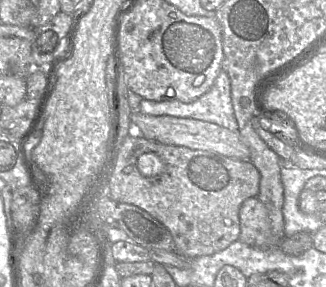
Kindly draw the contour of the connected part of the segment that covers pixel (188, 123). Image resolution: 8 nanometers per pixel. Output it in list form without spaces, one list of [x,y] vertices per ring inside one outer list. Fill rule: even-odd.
[[[140,111],[132,112],[131,122],[135,133],[148,140],[165,145],[183,146],[193,150],[211,151],[230,158],[250,161],[250,151],[242,141],[238,131],[233,132],[216,124],[192,118],[151,116]]]

